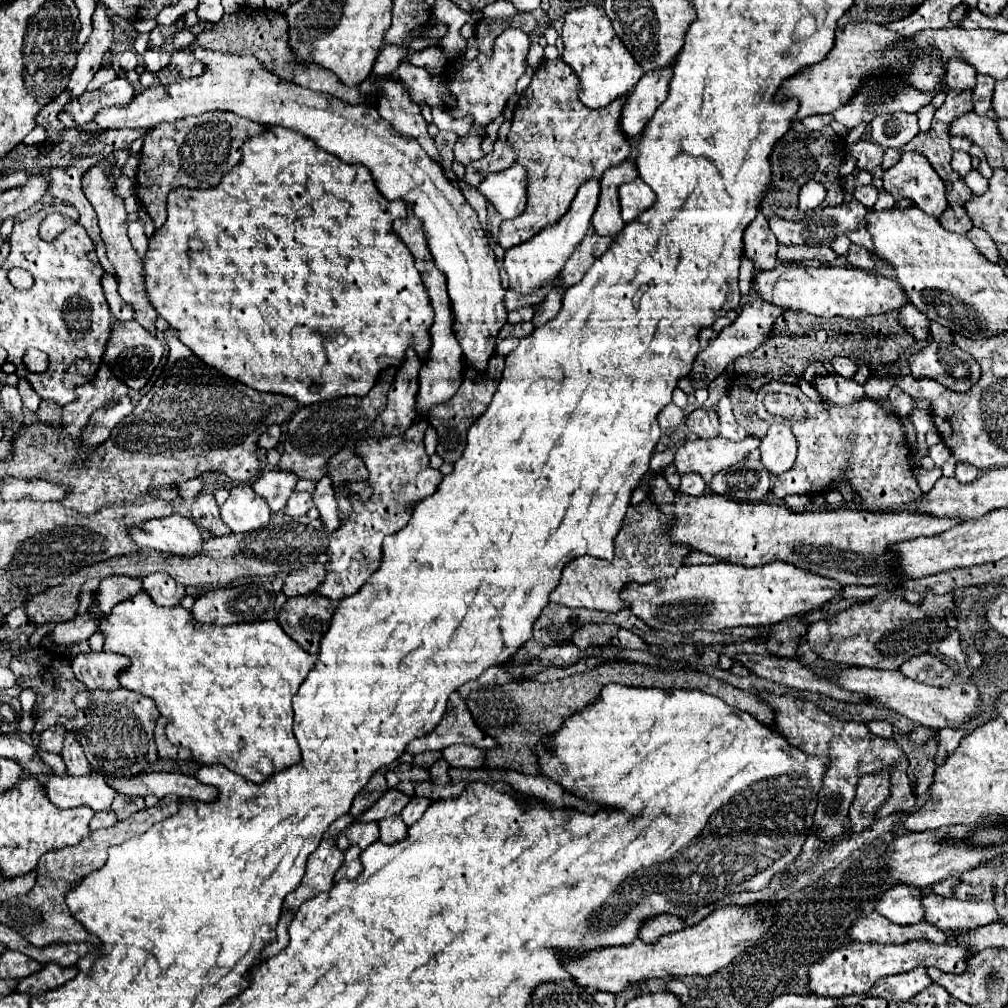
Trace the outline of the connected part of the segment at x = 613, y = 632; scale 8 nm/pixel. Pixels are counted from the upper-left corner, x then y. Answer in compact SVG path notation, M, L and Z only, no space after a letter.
M587 624L583 626L583 630L577 630L573 644L579 650L589 650L589 648L597 648L597 646L607 646L611 644L611 640L617 636L621 628L615 624Z

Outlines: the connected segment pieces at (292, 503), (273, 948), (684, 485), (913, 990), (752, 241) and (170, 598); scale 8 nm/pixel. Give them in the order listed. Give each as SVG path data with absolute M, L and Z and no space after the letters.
M293 492L289 502L287 502L285 512L289 516L297 518L297 516L307 514L311 508L313 508L313 494L309 494L309 492Z
M343 816L343 818L339 818L337 822L333 822L333 824L329 826L329 830L323 834L319 848L317 848L317 850L311 854L311 858L307 860L307 872L305 872L305 876L303 876L301 886L299 886L295 892L291 892L291 894L285 898L285 902L283 902L281 918L279 918L279 924L277 924L277 940L275 940L271 946L267 946L267 950L263 950L263 956L275 956L275 954L279 954L279 952L283 950L283 946L289 942L289 938L287 938L287 928L289 928L287 922L289 922L289 920L287 920L287 918L291 918L293 912L297 912L297 908L299 908L303 902L307 902L309 898L315 898L319 892L327 892L327 890L333 886L333 876L335 876L335 872L337 872L337 870L341 868L341 864L343 864L343 852L335 846L337 830L343 830L343 828L349 826L353 820L355 820L353 816Z
M685 474L681 476L679 490L683 490L683 494L689 496L701 496L705 492L705 480L699 474Z
M913 968L909 972L875 982L869 994L881 996L887 1000L909 1000L921 990L925 990L929 984L931 984L931 978L925 974L925 968Z
M757 212L757 218L747 226L743 234L743 248L745 256L755 262L755 270L771 270L777 264L777 238L771 234L763 212Z
M159 572L147 574L147 578L143 578L143 590L147 590L153 602L159 606L175 606L185 596L185 586L179 586L173 578L169 578L169 574Z

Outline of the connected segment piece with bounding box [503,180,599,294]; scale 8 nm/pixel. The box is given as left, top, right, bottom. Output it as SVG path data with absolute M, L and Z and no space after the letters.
M591 180L585 182L575 200L571 202L571 208L563 214L563 218L559 222L555 222L553 226L547 226L543 230L539 230L531 240L511 246L505 250L505 258L503 258L503 266L507 270L509 276L509 290L513 292L521 292L521 294L535 294L537 290L543 288L545 282L553 280L565 266L565 262L569 260L569 256L573 254L575 246L585 238L591 216L597 208L597 200L599 200L599 180Z

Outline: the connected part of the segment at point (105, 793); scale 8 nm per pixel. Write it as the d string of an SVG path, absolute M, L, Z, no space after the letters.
M99 774L87 776L69 776L57 778L53 776L45 784L49 800L57 808L75 808L75 806L89 806L95 812L109 810L115 798L115 790L111 790Z

